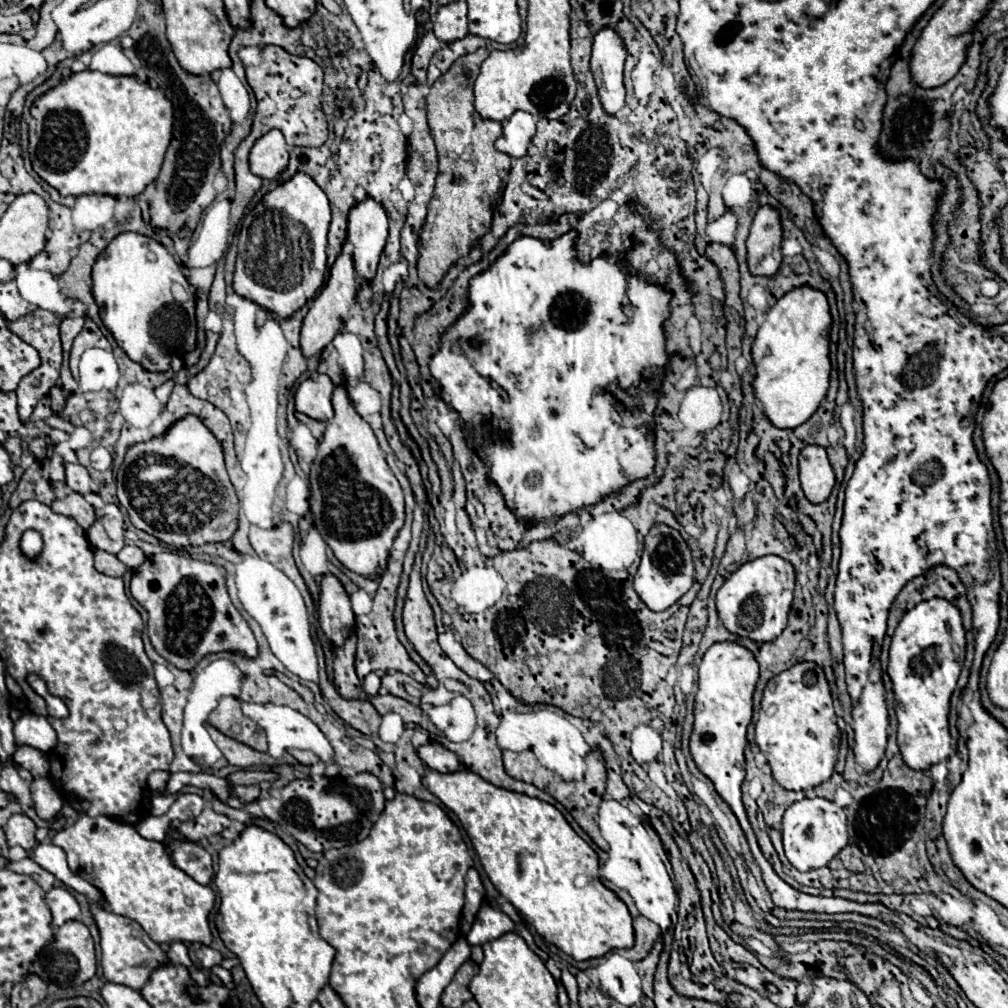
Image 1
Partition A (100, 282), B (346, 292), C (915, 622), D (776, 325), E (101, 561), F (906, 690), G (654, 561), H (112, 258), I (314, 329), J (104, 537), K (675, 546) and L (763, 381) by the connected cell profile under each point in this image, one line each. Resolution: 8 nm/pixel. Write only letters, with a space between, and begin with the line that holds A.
A H
B I
C F
D L
E
G K
J

